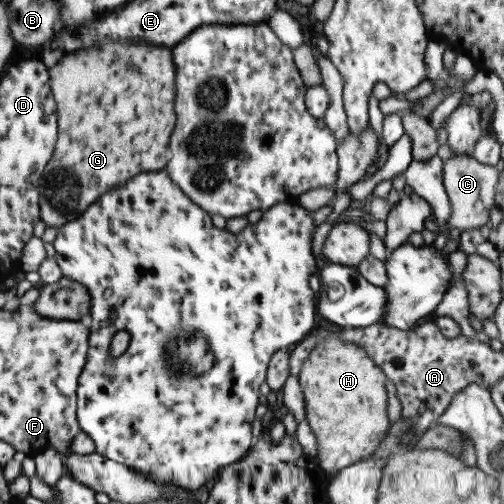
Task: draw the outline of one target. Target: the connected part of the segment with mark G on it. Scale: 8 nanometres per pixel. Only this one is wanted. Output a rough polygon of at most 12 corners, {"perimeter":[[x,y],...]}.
{"perimeter":[[149,42],[48,64],[58,229],[169,157],[175,66]]}

